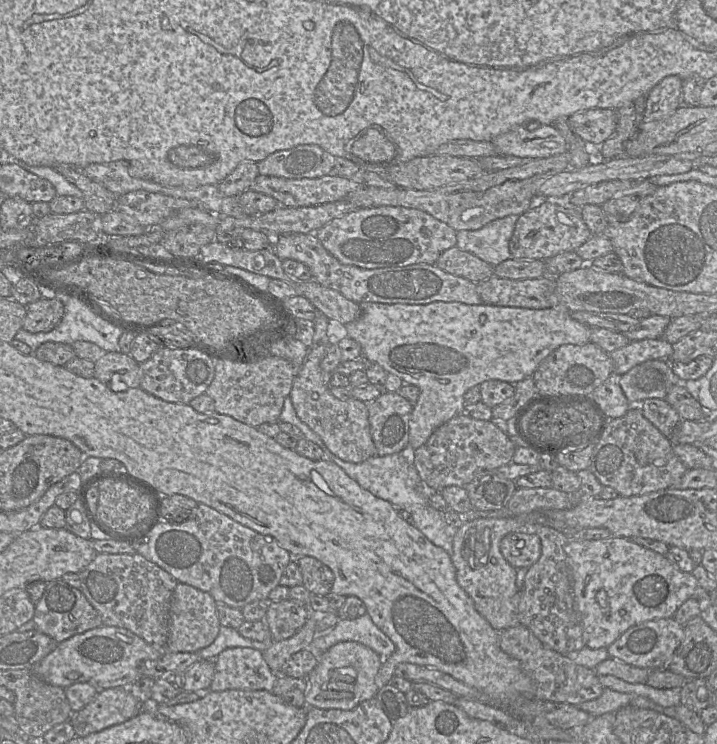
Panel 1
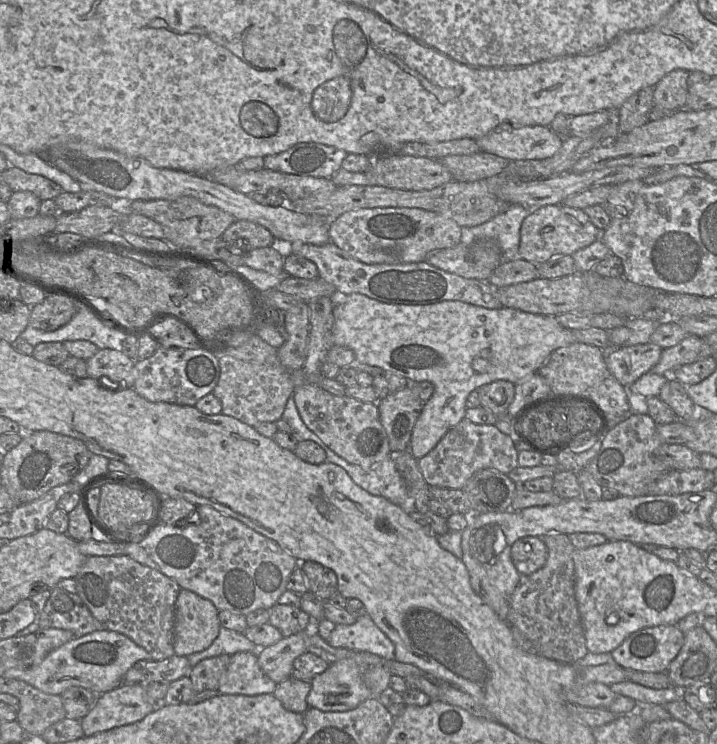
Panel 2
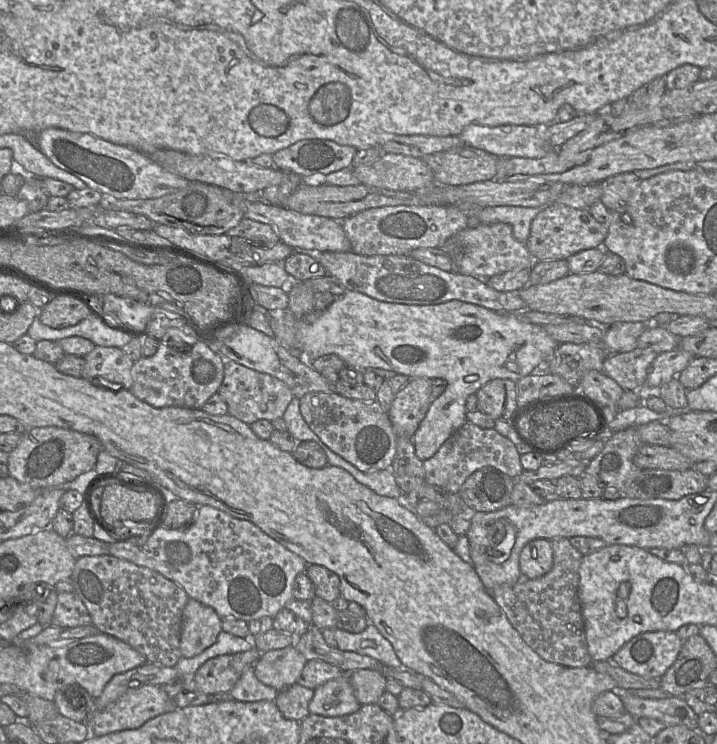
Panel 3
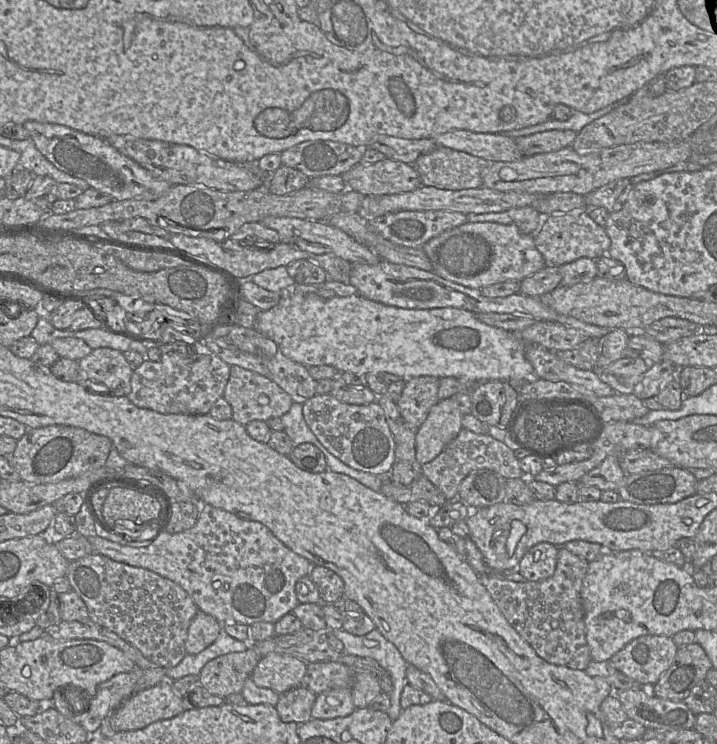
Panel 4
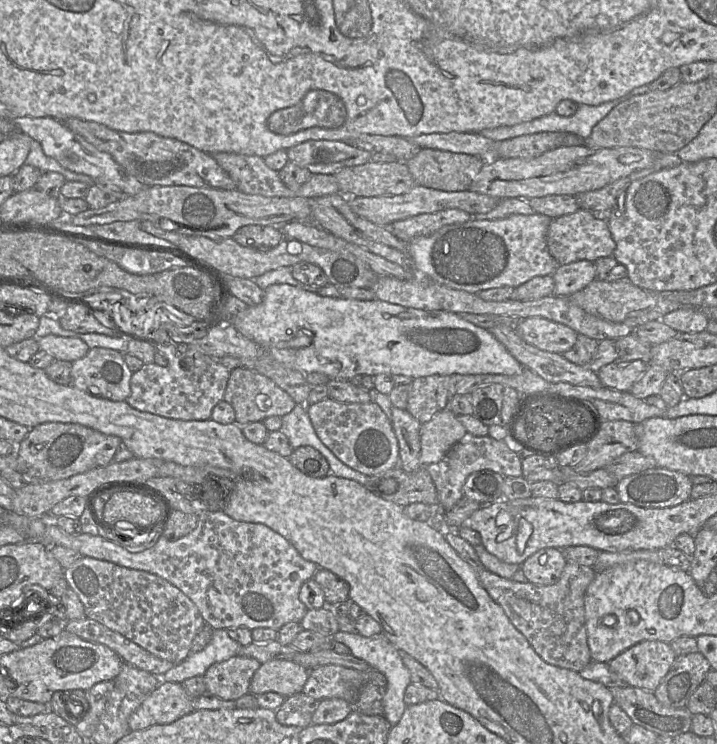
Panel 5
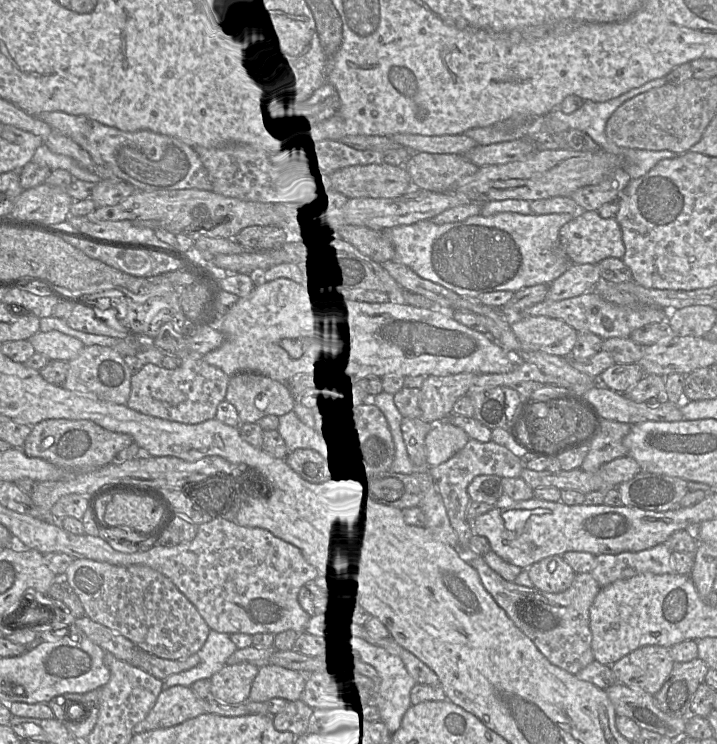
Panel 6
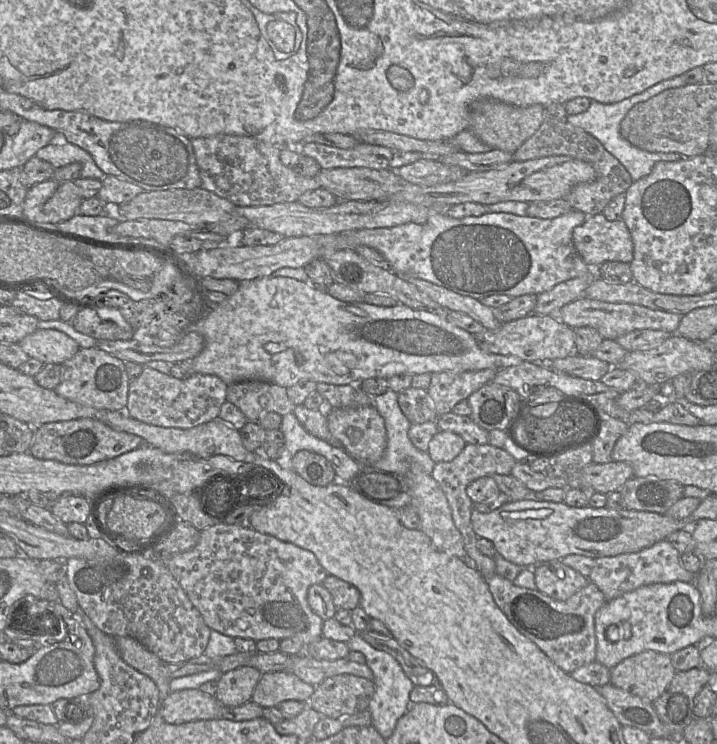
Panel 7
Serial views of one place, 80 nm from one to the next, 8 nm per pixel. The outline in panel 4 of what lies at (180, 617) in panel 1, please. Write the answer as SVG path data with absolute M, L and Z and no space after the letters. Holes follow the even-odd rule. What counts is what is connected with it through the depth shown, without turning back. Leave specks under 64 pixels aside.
M199 610L188 629L185 649L188 654L198 654L218 637L222 624L213 616Z

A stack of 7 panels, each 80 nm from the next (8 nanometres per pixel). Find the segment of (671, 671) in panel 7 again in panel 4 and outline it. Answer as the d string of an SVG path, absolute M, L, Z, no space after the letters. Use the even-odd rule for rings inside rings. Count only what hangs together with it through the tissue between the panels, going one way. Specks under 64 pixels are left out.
M644 635L629 642L609 661L612 665L634 680L638 687L652 687L671 666L678 651L672 637Z

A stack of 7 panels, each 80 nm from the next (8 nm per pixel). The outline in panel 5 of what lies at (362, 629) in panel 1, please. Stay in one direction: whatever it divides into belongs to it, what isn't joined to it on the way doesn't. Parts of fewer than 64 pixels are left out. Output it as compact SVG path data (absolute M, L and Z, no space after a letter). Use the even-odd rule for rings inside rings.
M338 631L331 638L333 641L345 644L353 656L364 660L372 669L379 671L386 677L387 685L381 695L384 706L383 716L392 726L397 724L406 709L404 693L411 683L410 672L403 663L400 651L382 633L372 637L363 637L357 633Z

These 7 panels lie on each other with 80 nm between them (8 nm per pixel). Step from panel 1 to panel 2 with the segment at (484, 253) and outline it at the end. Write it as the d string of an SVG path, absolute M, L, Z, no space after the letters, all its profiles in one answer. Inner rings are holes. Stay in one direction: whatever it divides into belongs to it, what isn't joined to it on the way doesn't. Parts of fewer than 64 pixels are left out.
M511 204L508 208L485 223L473 227L462 227L459 244L470 248L482 240L494 240L503 254L503 261L518 257L520 228L532 209L521 204Z

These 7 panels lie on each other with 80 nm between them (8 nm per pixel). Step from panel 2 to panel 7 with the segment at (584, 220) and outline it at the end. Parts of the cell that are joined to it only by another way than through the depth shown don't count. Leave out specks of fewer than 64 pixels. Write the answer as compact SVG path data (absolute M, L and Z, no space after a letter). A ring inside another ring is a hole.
M601 213L588 216L583 224L574 228L572 240L577 253L590 268L609 261L630 264L633 259L633 241L622 219L609 221Z

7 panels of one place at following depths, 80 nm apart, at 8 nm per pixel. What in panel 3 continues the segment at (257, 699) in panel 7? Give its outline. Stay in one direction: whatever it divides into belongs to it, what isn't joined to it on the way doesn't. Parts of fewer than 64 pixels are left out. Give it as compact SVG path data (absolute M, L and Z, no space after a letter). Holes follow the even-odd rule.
M294 645L261 653L254 663L256 678L281 691L298 682L307 659Z

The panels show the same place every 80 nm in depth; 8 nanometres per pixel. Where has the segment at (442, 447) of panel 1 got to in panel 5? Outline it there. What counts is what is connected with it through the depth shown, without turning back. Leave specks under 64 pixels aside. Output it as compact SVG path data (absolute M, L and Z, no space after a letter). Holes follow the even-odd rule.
M467 432L447 454L437 463L425 467L430 474L439 499L440 508L446 512L464 495L463 485L467 477L476 471L492 470L503 477L519 477L523 475L522 463L517 453L512 451L504 440L495 440L487 436L475 436Z

